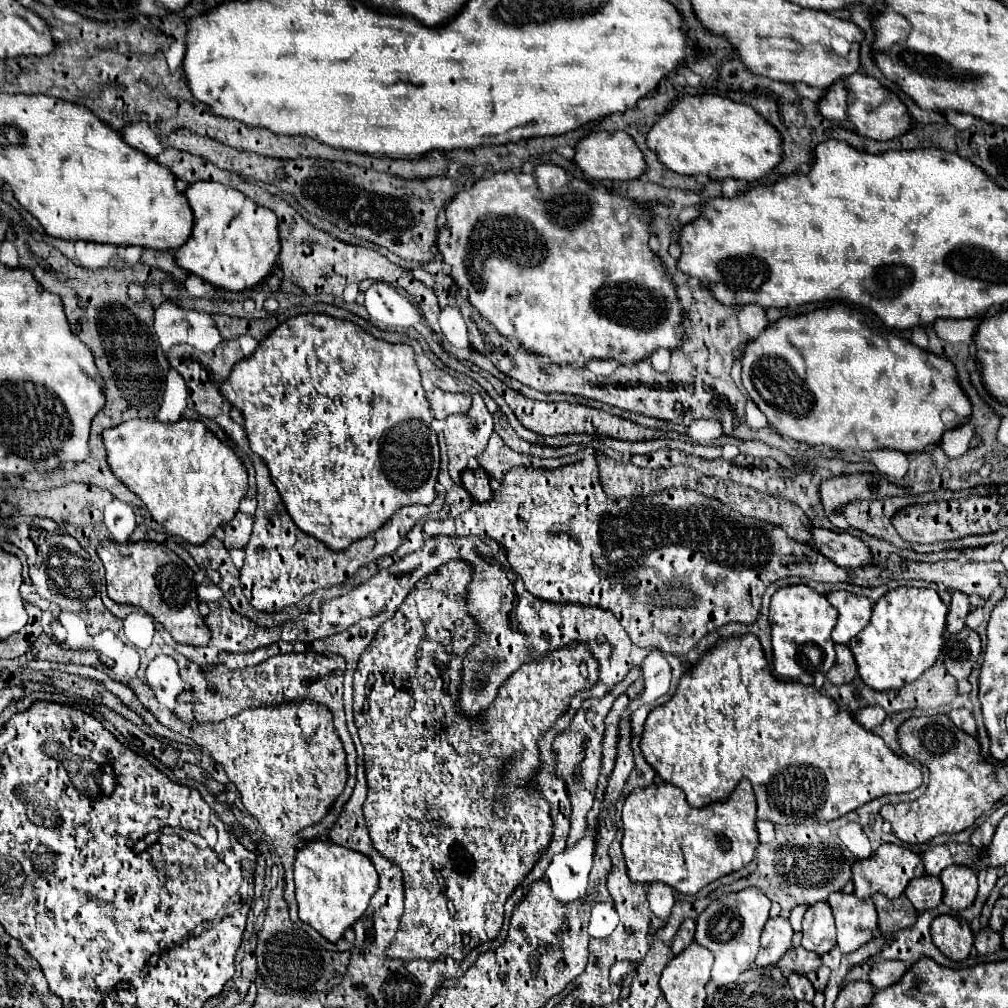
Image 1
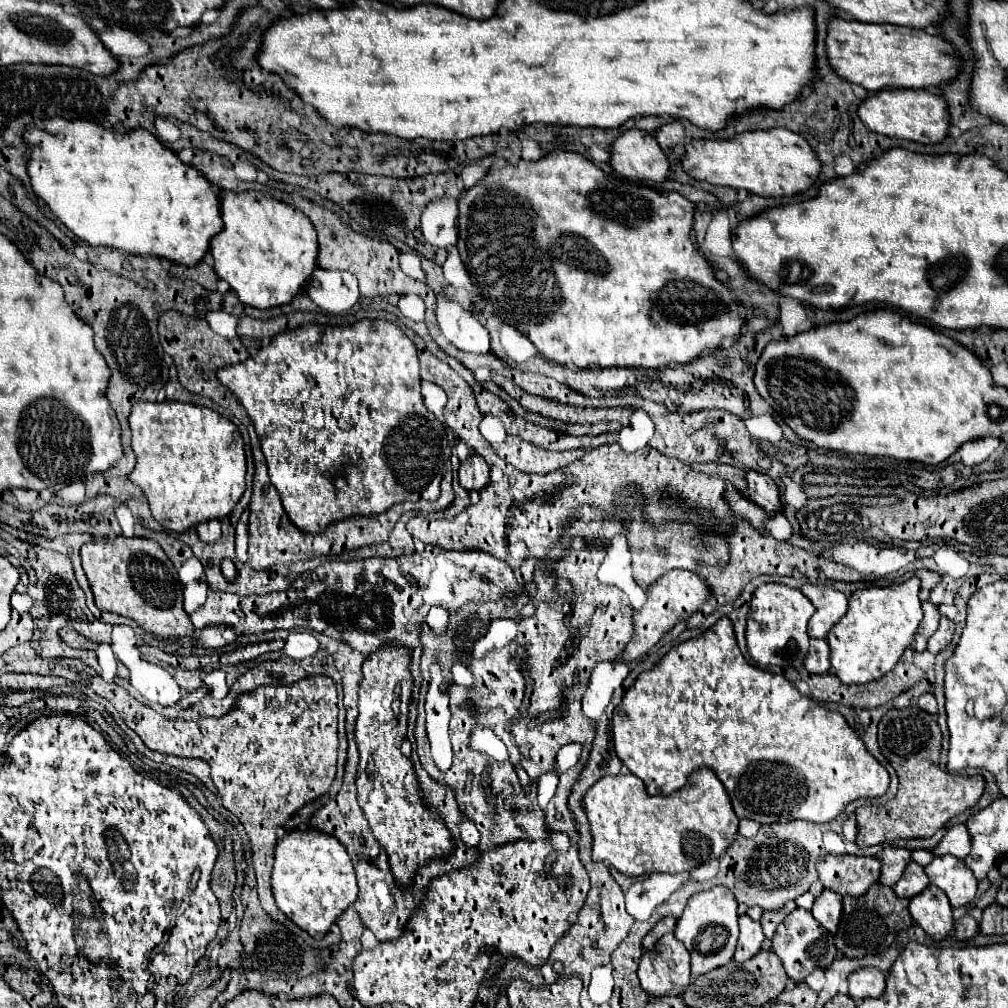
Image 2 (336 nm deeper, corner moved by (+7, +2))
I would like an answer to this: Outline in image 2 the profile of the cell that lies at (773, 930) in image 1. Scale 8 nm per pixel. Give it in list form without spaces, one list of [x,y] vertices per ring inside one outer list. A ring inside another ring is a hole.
[[[747,914],[739,918],[739,928],[741,928],[741,934],[739,934],[739,942],[733,958],[735,962],[743,964],[761,950],[761,942],[765,940],[765,936],[761,932],[761,924],[751,920]]]

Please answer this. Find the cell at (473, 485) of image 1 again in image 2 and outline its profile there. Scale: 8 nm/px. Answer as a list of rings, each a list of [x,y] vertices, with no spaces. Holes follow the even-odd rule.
[[[479,454],[467,456],[459,466],[459,482],[465,490],[483,490],[489,482],[489,466]]]

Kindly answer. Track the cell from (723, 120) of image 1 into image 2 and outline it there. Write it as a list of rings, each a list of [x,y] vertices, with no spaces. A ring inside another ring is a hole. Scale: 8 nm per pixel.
[[[773,128],[737,134],[731,140],[691,140],[683,158],[683,168],[689,176],[709,184],[743,188],[751,194],[783,198],[805,192],[821,174],[821,162],[815,150],[799,134]]]

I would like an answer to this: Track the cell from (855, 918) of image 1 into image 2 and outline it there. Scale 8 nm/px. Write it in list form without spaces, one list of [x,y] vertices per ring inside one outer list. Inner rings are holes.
[[[823,890],[821,896],[815,898],[811,914],[823,928],[827,928],[831,934],[835,934],[837,924],[841,920],[841,896],[837,896],[835,892]]]

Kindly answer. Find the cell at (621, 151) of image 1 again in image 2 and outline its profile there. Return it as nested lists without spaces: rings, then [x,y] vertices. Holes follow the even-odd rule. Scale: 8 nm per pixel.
[[[627,130],[611,148],[611,166],[629,180],[665,182],[671,166],[657,140],[643,130]]]

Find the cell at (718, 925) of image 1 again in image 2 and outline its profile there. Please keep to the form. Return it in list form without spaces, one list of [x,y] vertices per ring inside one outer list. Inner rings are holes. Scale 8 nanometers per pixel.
[[[713,886],[711,890],[697,892],[689,898],[683,916],[677,920],[675,938],[685,944],[691,954],[691,972],[695,976],[727,964],[733,958],[739,926],[737,926],[737,900],[731,890]]]

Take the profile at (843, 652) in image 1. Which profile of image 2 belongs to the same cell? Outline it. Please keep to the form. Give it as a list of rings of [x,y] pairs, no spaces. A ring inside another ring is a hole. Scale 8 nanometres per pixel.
[[[817,638],[809,640],[805,668],[811,674],[825,674],[829,670],[829,648],[825,648],[825,640],[817,640]]]

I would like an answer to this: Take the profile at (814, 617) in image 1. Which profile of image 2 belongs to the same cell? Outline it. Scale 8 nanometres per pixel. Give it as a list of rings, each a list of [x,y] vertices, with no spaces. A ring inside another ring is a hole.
[[[761,584],[753,592],[749,614],[747,614],[747,650],[759,666],[781,666],[789,668],[805,658],[809,650],[807,622],[813,616],[813,604],[803,596],[801,590],[785,584]]]

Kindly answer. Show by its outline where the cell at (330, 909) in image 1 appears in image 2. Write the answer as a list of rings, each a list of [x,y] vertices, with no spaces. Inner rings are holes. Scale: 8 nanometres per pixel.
[[[315,828],[307,830],[291,830],[287,832],[277,844],[275,844],[275,854],[273,854],[273,872],[271,872],[271,890],[273,898],[279,906],[279,910],[301,930],[305,930],[311,938],[323,938],[331,924],[349,908],[349,904],[355,902],[357,898],[357,880],[355,880],[355,870],[351,864],[351,858],[345,850],[345,846],[335,838],[325,832],[319,832]]]

